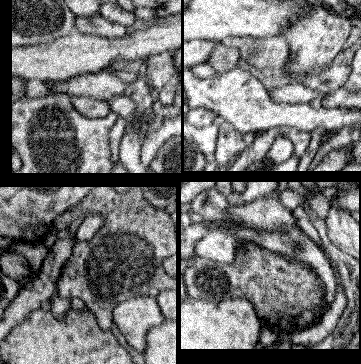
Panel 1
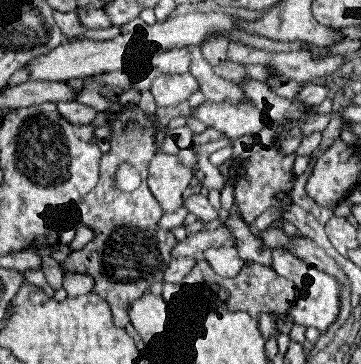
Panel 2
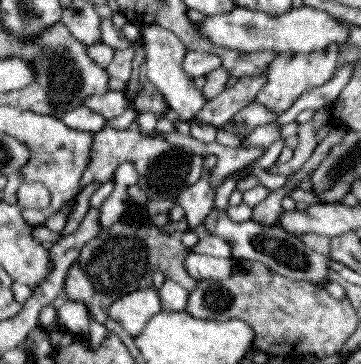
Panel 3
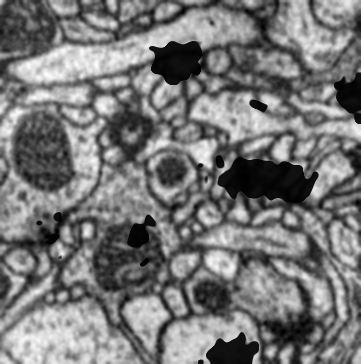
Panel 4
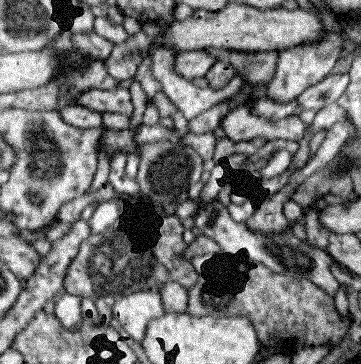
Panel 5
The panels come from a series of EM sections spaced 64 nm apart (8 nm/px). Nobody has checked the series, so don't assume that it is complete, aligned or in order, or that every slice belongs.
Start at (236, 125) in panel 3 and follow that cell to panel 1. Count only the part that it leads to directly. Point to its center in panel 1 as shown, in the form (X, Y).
(289, 93)

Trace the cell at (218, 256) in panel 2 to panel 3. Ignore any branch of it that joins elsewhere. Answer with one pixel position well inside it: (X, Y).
(201, 267)

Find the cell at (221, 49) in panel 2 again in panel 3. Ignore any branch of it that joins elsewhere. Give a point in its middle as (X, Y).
(216, 82)

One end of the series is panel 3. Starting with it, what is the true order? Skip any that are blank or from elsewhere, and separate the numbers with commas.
3, 5, 1, 4, 2

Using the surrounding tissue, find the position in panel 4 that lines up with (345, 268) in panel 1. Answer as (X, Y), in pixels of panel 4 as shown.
(347, 283)

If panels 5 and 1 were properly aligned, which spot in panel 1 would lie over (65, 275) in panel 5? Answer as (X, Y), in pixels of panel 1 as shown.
(60, 280)

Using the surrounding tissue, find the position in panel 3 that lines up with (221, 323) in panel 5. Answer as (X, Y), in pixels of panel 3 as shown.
(221, 323)

